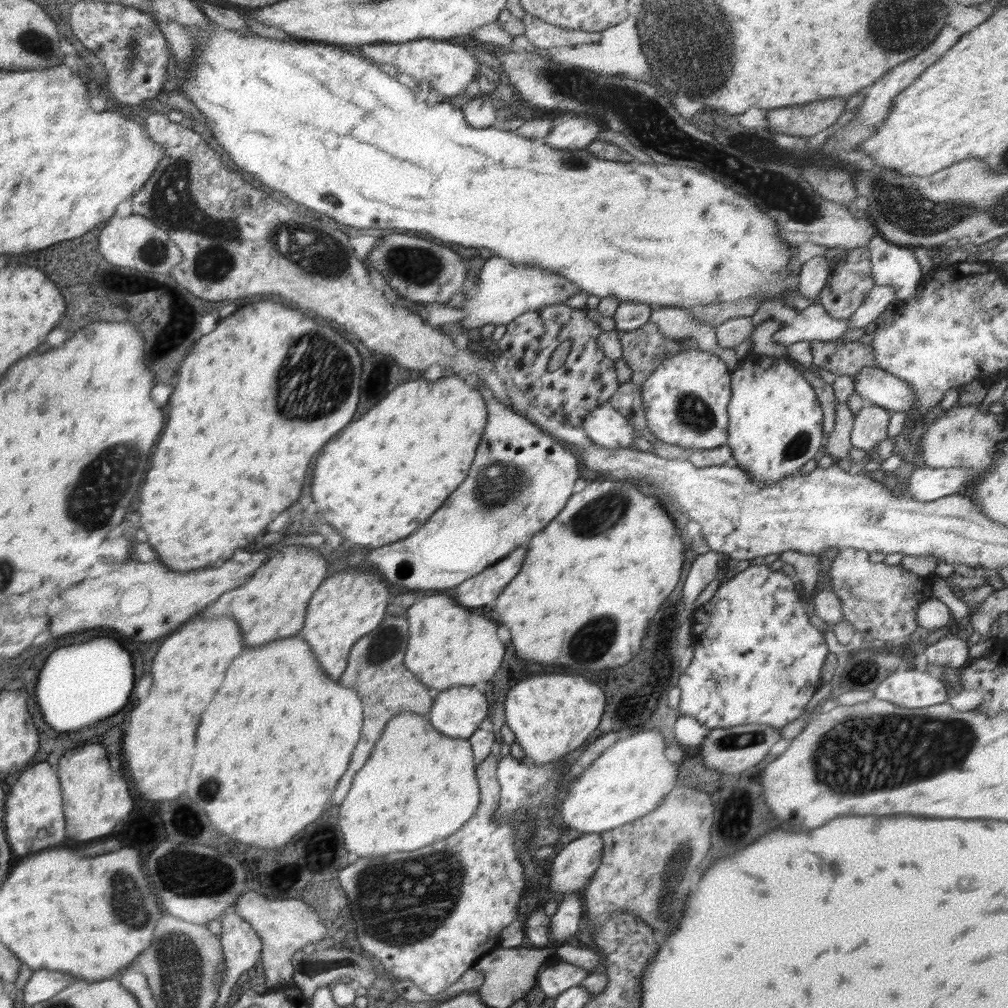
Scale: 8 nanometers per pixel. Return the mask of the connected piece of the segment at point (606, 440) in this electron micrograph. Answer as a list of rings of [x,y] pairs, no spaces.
[[[610,404],[593,410],[584,419],[580,428],[584,429],[590,440],[604,448],[633,448],[636,430],[628,424],[627,418]]]

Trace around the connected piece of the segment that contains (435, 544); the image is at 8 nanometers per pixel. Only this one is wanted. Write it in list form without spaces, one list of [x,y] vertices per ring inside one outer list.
[[[484,385],[476,386],[485,399],[488,416],[484,434],[480,439],[470,474],[456,488],[454,494],[448,496],[444,506],[436,510],[417,532],[405,539],[391,542],[375,549],[368,556],[352,554],[340,546],[336,546],[336,566],[340,559],[346,564],[358,564],[361,568],[379,571],[390,586],[404,586],[408,590],[438,590],[438,588],[454,588],[468,578],[490,568],[502,560],[515,548],[526,545],[539,533],[563,508],[573,495],[574,482],[578,480],[578,459],[574,452],[563,441],[553,439],[548,433],[538,428],[530,417],[522,417],[503,405],[490,394]]]

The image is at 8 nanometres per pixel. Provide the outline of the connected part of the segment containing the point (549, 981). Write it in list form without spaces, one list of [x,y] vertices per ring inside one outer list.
[[[552,962],[537,976],[537,985],[546,997],[557,997],[565,990],[580,984],[590,972],[569,962]]]

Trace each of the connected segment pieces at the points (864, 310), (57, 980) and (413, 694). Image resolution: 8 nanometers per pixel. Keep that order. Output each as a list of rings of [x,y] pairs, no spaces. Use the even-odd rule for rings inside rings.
[[[874,285],[864,303],[848,319],[848,330],[865,328],[871,322],[877,322],[897,303],[894,287]]]
[[[48,969],[34,970],[28,983],[24,985],[22,1000],[26,1004],[38,1004],[42,1000],[48,1000],[62,992],[64,988],[72,985],[78,980],[74,975],[62,971]]]
[[[404,614],[398,616],[386,615],[382,619],[382,624],[374,632],[368,632],[352,646],[347,667],[342,674],[342,678],[340,678],[340,684],[356,689],[359,694],[364,708],[364,728],[362,728],[360,742],[358,742],[354,754],[352,754],[350,766],[348,766],[346,774],[340,778],[340,782],[338,782],[338,786],[332,794],[334,804],[340,804],[346,798],[356,772],[366,764],[366,760],[372,752],[372,746],[380,738],[385,724],[393,716],[403,712],[420,713],[427,716],[435,701],[435,692],[429,686],[421,683],[419,678],[413,672],[410,672],[404,664],[406,642],[408,642],[406,616]]]

